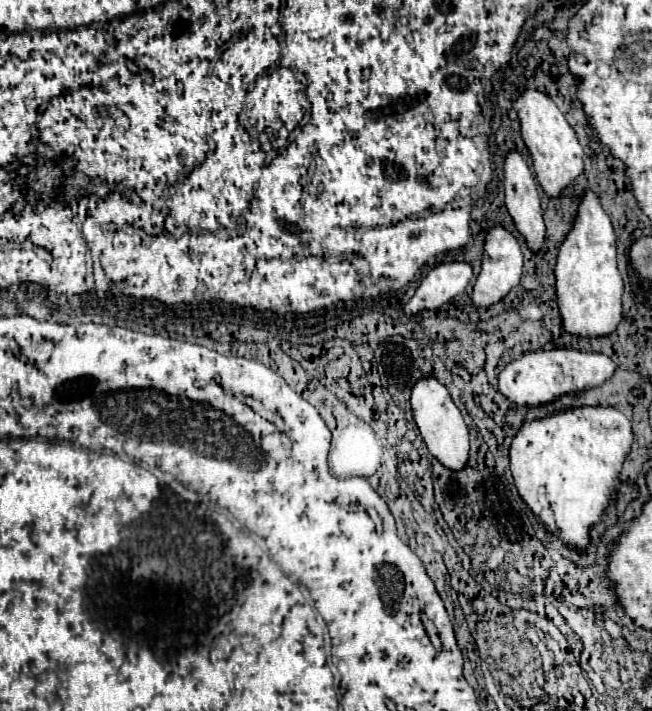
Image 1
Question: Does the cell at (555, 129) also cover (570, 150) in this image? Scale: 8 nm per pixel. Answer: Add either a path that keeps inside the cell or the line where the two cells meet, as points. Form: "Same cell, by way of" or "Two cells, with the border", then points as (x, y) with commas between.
Same cell, by way of (564, 142)

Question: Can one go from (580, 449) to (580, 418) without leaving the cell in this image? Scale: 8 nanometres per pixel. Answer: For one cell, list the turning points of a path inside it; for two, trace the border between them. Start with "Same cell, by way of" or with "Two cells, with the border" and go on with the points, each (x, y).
Same cell, by way of (585, 445)

